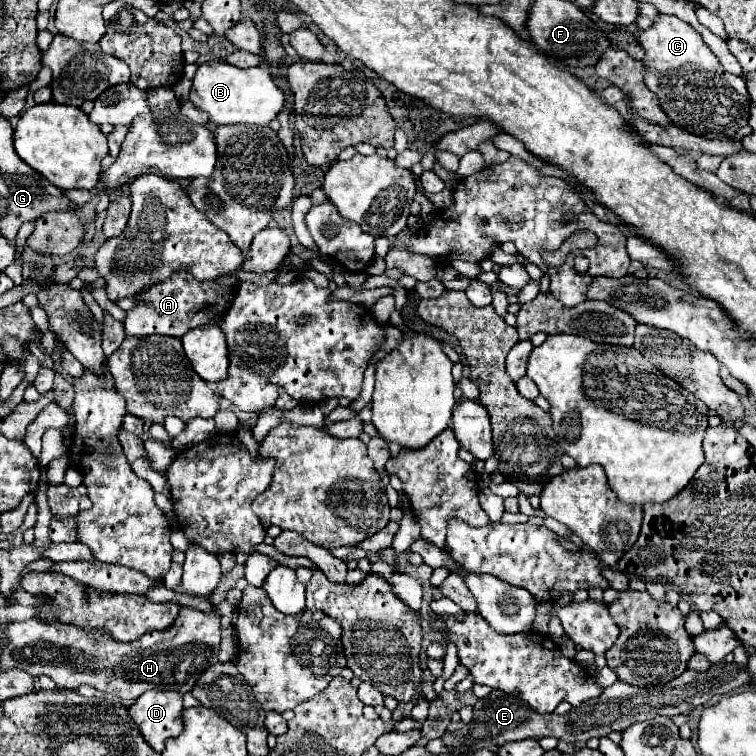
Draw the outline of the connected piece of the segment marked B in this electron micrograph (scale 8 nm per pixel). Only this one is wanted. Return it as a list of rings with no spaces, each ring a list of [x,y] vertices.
[[[208,62],[198,66],[194,76],[194,86],[190,100],[202,110],[208,112],[210,122],[214,124],[256,124],[268,126],[272,118],[284,108],[284,92],[274,82],[272,74],[264,66],[256,68],[236,68],[228,62]]]

